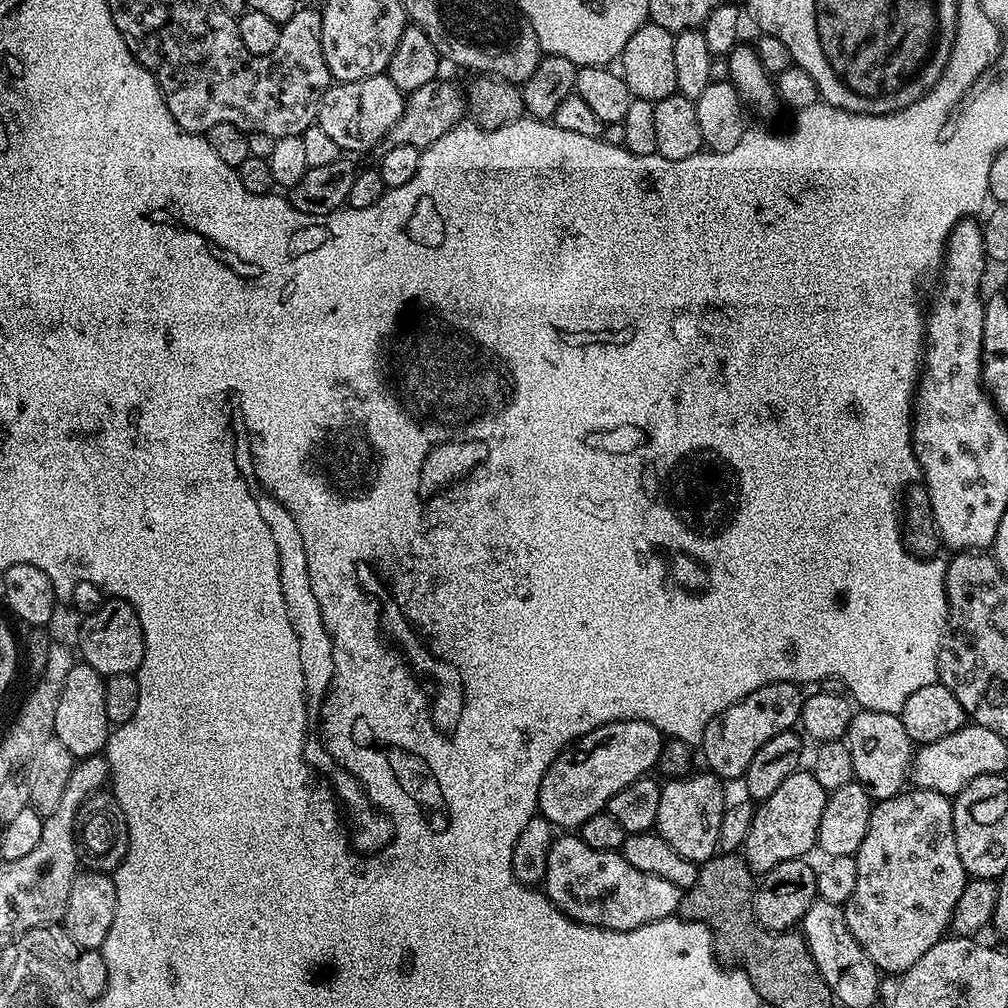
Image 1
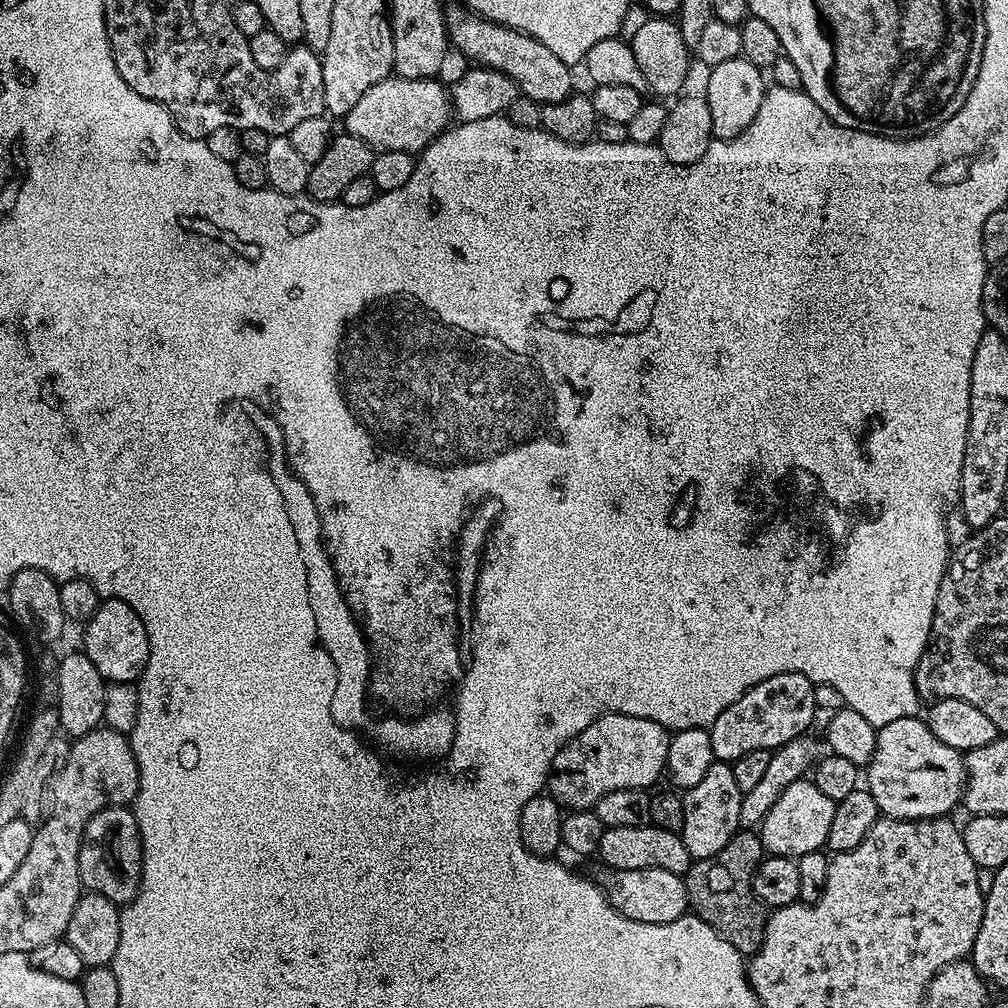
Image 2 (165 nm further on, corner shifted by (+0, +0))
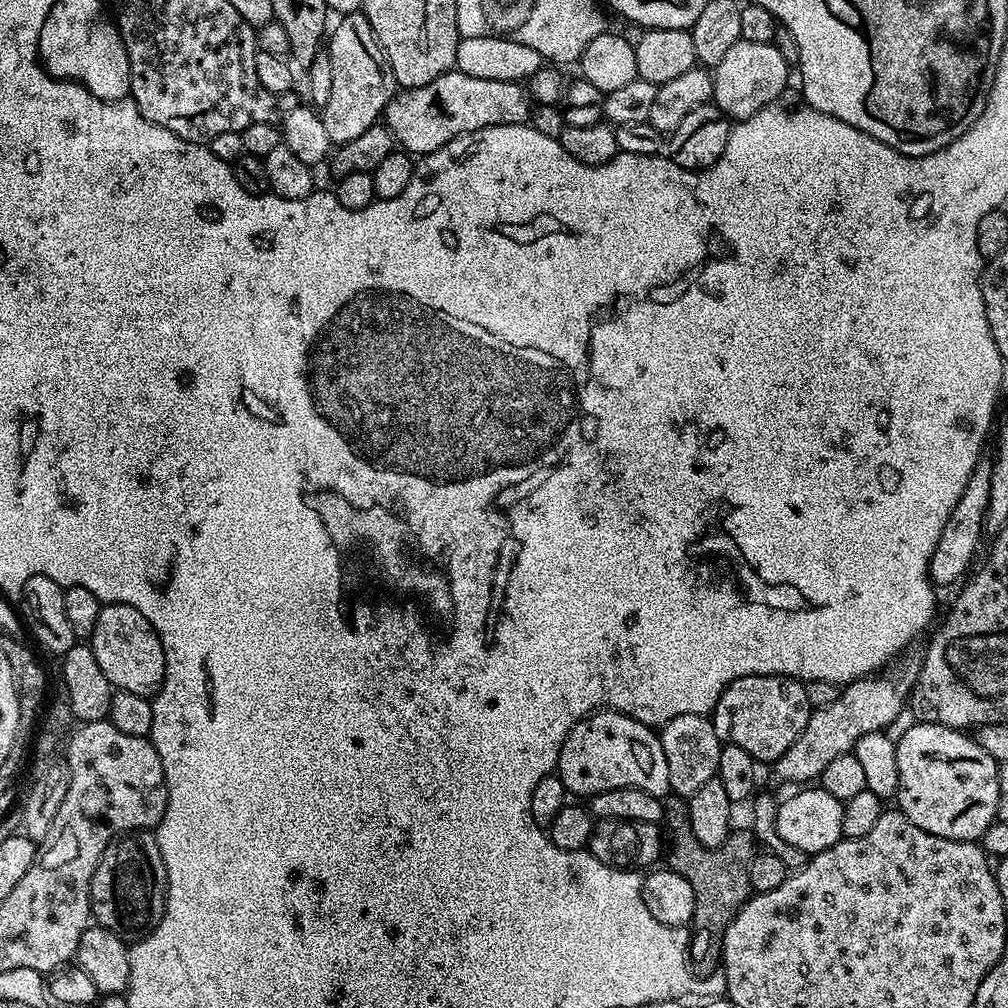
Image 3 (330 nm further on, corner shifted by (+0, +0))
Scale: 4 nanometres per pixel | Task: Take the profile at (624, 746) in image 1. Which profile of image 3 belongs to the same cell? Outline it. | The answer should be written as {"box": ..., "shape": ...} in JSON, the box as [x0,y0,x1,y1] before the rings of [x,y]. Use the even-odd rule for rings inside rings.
{"box":[558,710,670,798],"shape":[[[601,710],[585,716],[568,732],[560,748],[558,775],[564,783],[565,793],[572,795],[573,792],[576,795],[573,797],[576,798],[591,798],[597,796],[602,790],[618,790],[619,788],[646,790],[646,794],[654,794],[661,798],[667,797],[670,792],[666,754],[662,754],[662,742],[659,735],[649,725],[611,710]]]}

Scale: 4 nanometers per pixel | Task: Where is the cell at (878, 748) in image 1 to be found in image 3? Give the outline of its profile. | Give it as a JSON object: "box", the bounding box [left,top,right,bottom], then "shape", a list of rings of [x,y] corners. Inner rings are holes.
{"box":[894,722,1000,842],"shape":[[[912,722],[896,740],[896,758],[898,790],[894,804],[903,816],[918,826],[918,830],[926,830],[926,834],[934,834],[938,838],[976,842],[997,819],[1000,765],[990,758],[990,754],[986,754],[986,750],[982,750],[982,746],[978,746],[967,731],[941,724]]]}

